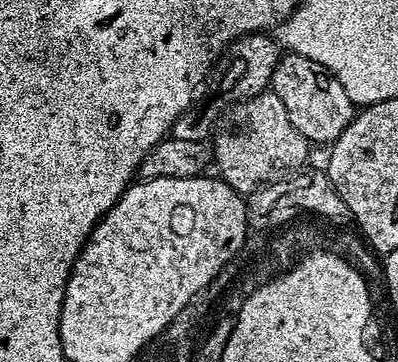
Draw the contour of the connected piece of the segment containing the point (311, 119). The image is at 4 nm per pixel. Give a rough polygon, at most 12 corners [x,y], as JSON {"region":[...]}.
{"region":[[296,52],[269,88],[312,145],[334,144],[357,111],[345,86]]}

